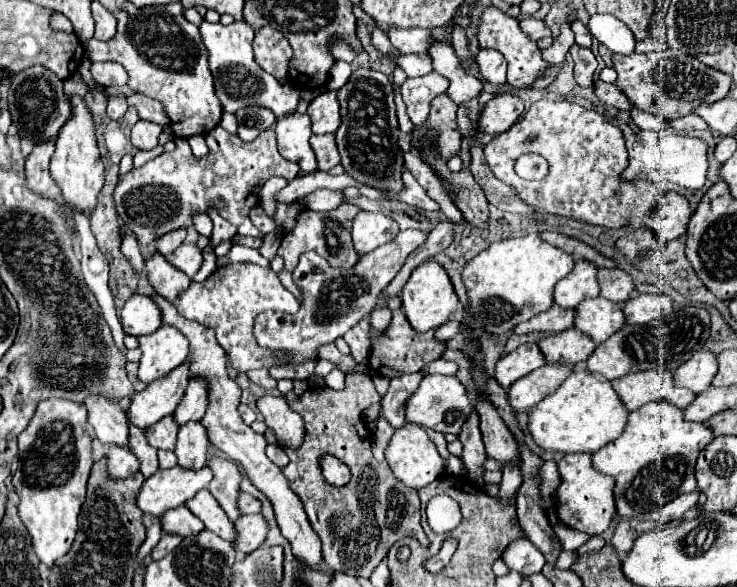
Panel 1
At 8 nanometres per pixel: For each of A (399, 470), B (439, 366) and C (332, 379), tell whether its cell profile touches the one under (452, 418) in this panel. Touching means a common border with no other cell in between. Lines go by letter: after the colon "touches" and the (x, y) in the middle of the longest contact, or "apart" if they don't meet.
A: touches (415, 423)
B: touches (440, 374)
C: apart

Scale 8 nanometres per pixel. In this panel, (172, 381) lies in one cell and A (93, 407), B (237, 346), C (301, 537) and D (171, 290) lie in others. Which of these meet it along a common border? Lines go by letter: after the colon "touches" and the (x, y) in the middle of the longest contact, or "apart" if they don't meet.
A: touches (126, 416)
B: apart
C: touches (190, 365)
D: apart

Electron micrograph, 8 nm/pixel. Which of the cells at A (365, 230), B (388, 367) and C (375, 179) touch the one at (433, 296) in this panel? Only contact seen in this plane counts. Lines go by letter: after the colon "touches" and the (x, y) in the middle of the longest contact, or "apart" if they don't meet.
A: apart
B: touches (412, 326)
C: apart

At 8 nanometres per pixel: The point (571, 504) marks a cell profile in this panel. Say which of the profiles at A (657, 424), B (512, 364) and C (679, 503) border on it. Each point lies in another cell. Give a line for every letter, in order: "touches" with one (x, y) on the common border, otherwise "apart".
A: touches (611, 476)
B: apart
C: apart

